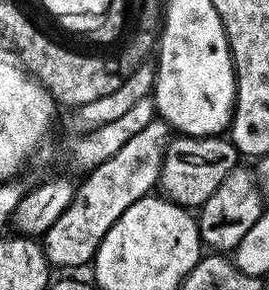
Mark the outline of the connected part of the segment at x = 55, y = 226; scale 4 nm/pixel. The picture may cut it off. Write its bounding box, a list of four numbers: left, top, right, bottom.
[40,119,172,270]

